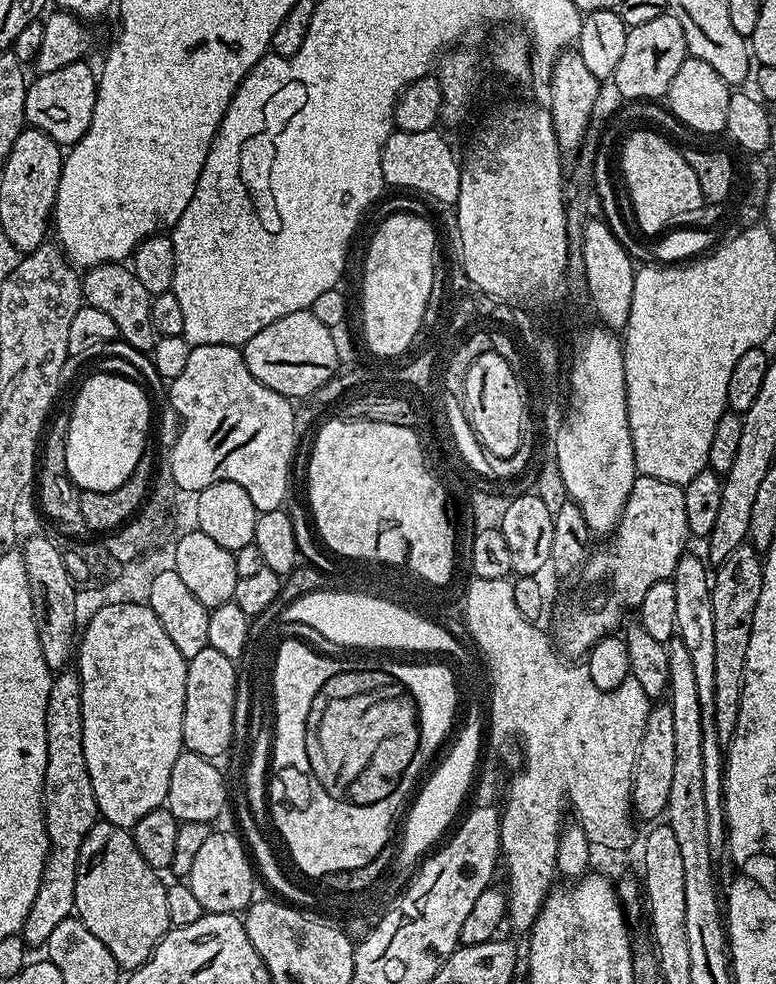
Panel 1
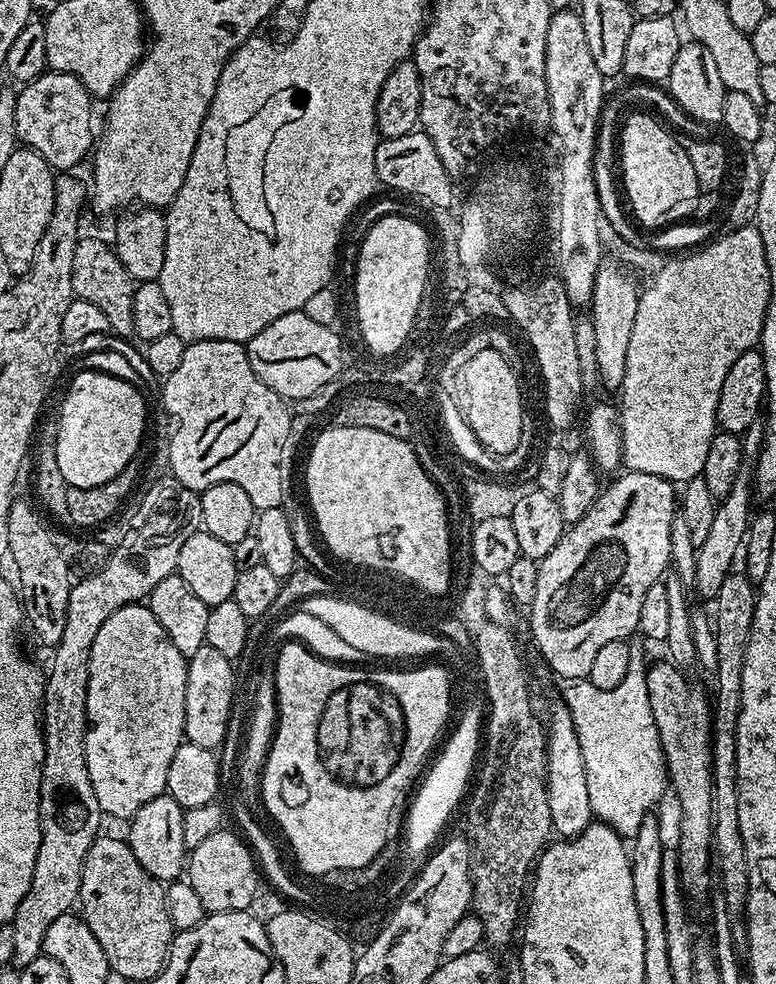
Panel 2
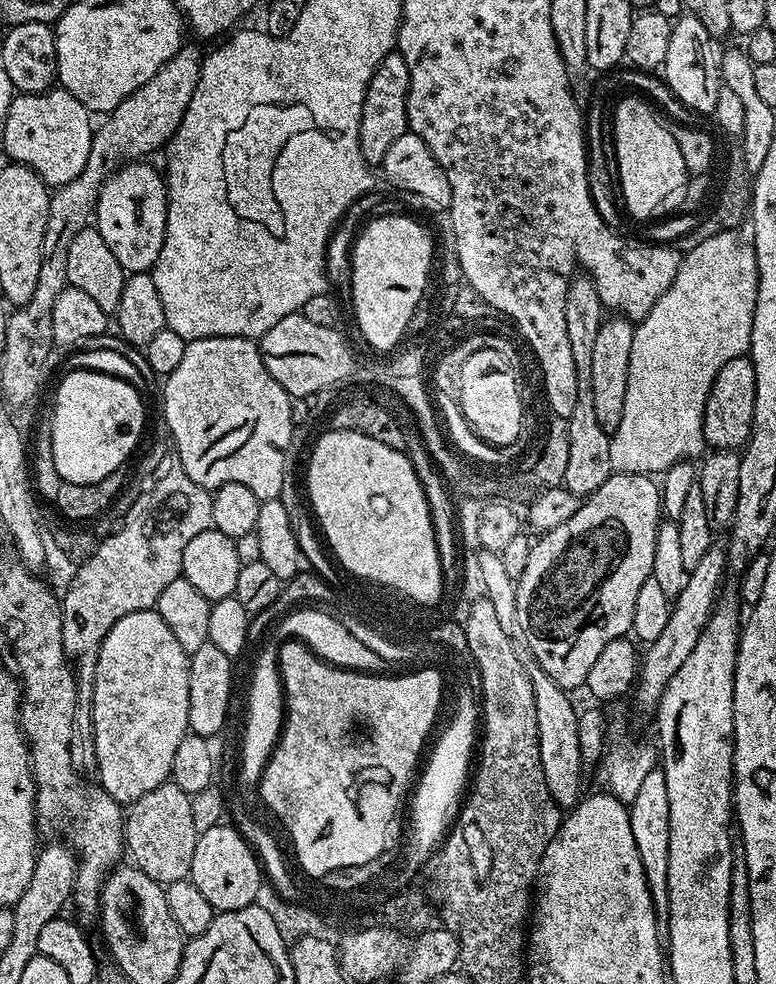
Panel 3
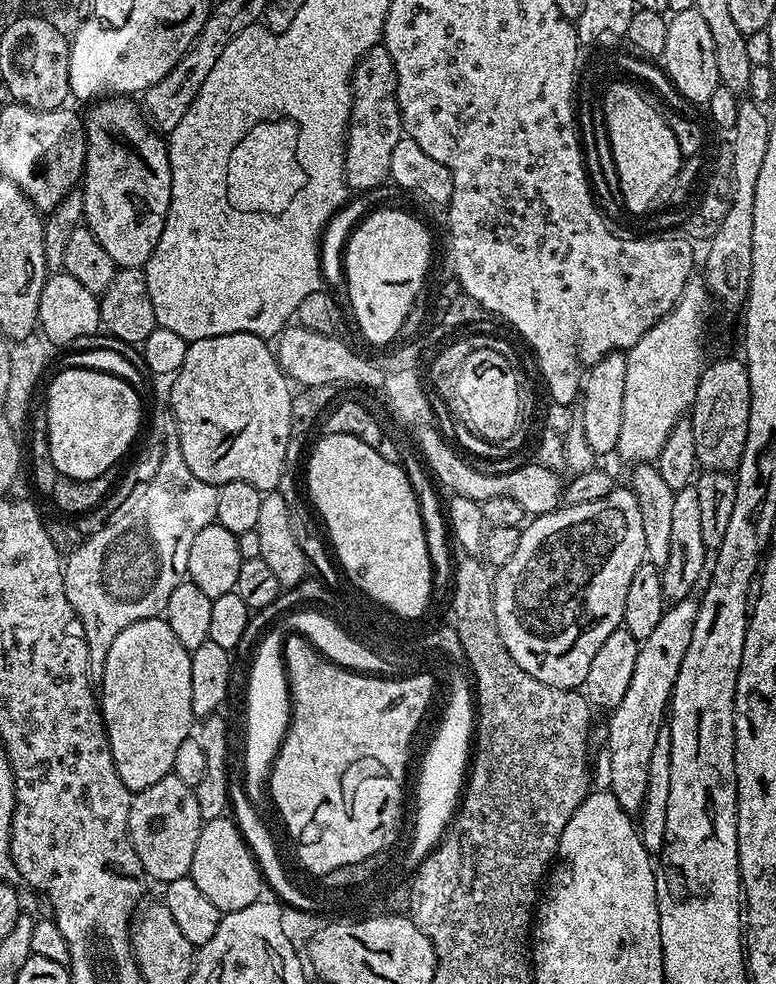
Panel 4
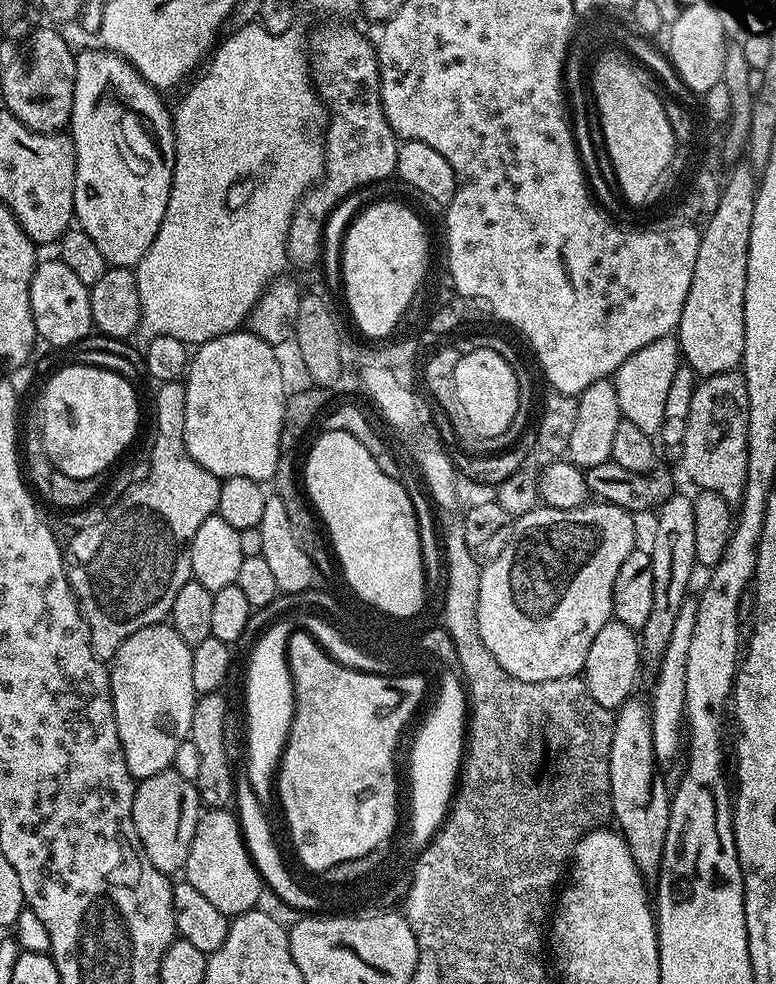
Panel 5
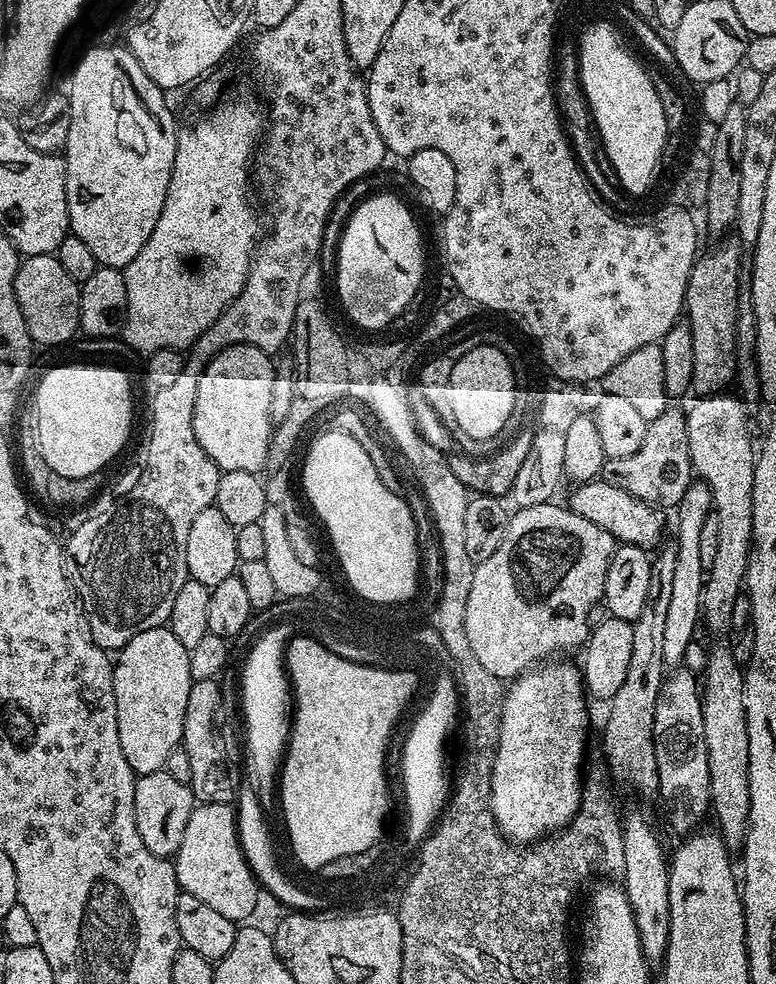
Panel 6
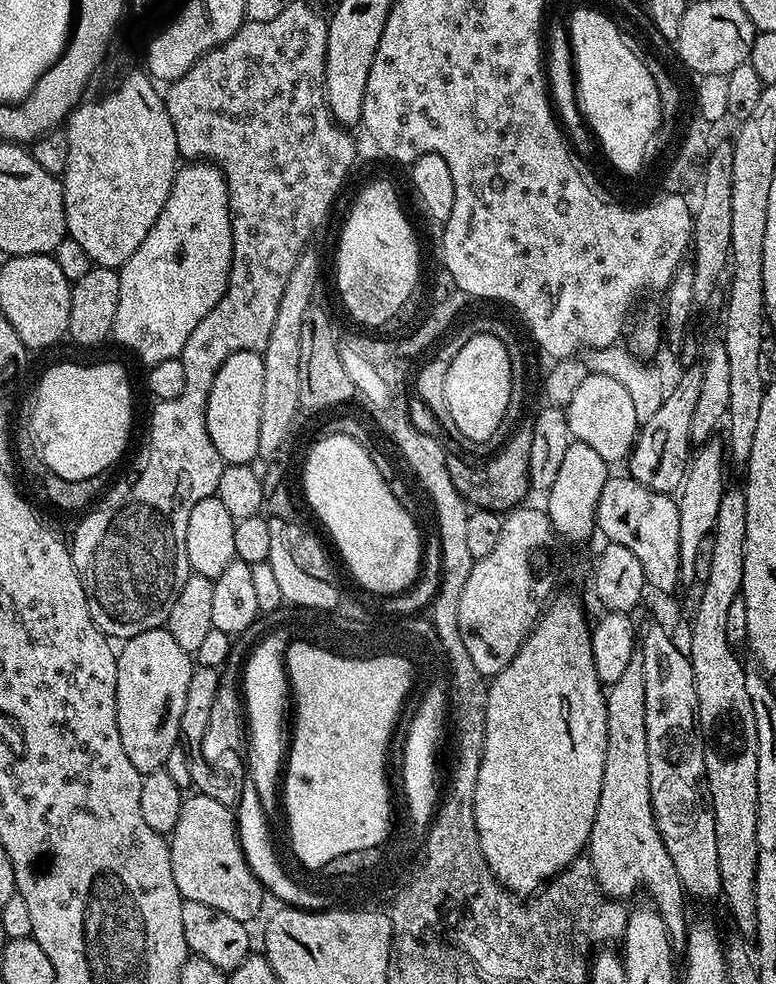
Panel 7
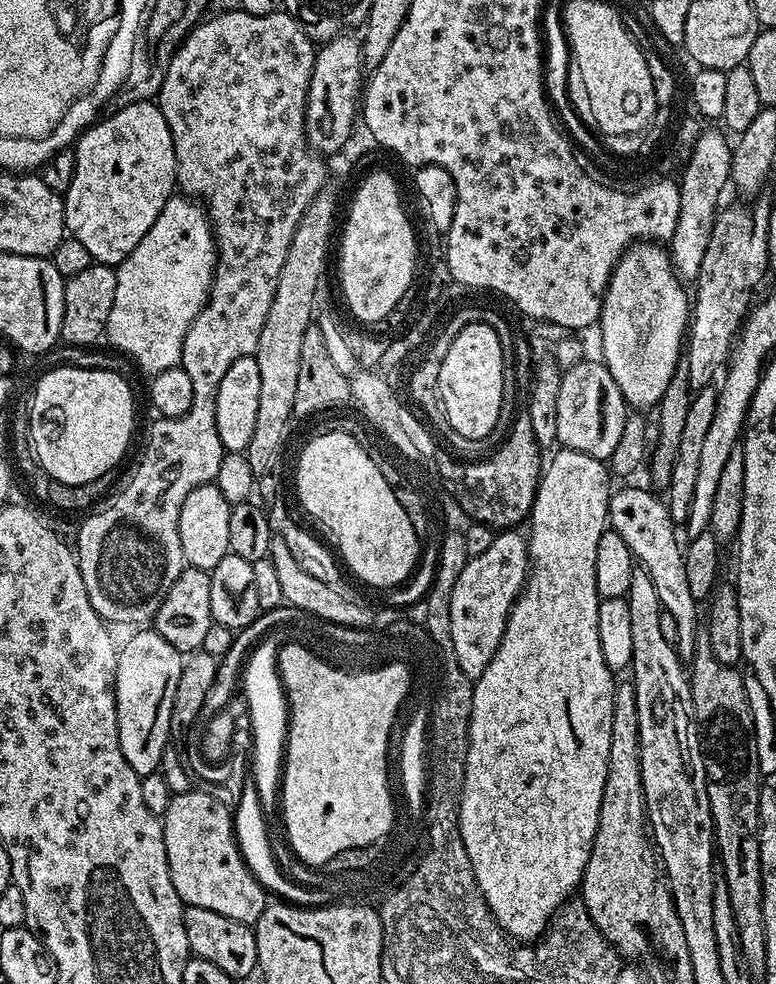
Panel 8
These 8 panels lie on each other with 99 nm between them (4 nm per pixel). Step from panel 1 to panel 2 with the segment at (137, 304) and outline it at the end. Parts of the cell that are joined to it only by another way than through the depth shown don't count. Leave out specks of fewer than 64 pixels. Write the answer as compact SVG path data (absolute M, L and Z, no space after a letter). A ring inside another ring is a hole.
M85 235L76 243L76 249L74 250L74 270L70 273L70 282L72 283L72 295L75 299L90 302L92 305L98 306L98 310L102 310L102 314L106 314L108 332L113 337L135 337L134 294L136 293L137 281L133 280L132 275L126 270L126 266L122 266L115 247L109 241L107 244L106 241L99 240L96 236Z

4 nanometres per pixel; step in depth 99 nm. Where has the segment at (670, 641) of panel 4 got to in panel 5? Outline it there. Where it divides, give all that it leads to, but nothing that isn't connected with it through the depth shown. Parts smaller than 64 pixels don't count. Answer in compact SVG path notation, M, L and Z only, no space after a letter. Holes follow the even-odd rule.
M629 698L615 713L614 742L610 742L610 798L612 820L633 855L645 881L655 882L660 876L666 830L670 822L670 788L659 776L656 755L652 749L652 717L647 703Z

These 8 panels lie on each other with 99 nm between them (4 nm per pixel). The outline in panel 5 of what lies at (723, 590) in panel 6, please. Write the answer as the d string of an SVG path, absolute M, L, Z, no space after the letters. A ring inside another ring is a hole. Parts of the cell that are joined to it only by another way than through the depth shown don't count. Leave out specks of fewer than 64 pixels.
M737 370L726 374L714 374L703 377L690 398L690 418L686 422L686 438L678 449L680 460L688 471L690 479L697 489L705 488L722 494L726 502L739 505L746 490L746 466L748 465L748 395L743 371Z

